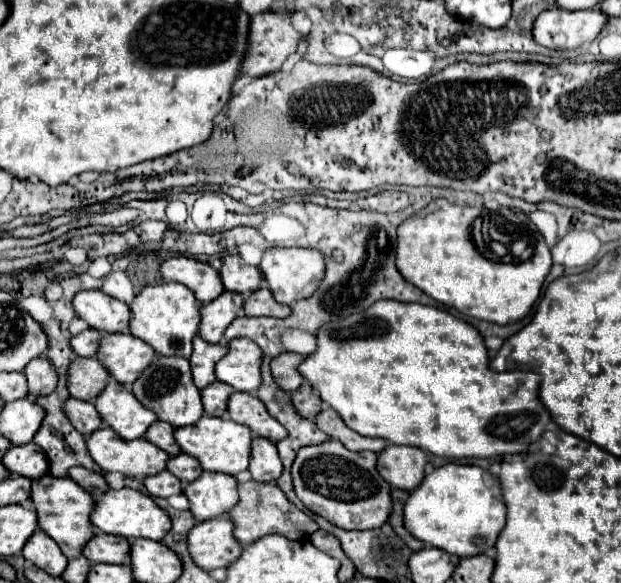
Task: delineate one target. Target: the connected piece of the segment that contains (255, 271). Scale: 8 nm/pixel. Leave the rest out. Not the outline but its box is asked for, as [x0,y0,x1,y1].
[219,256,263,294]

